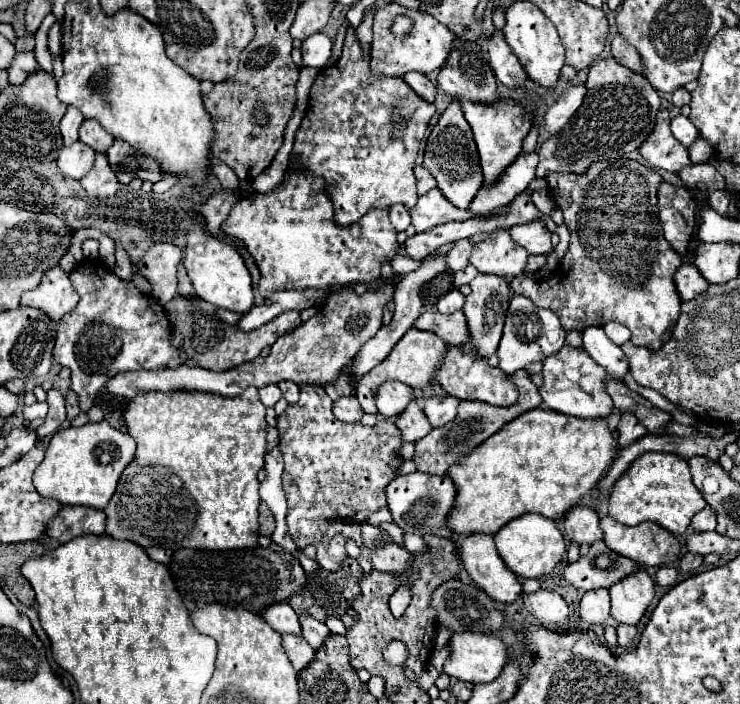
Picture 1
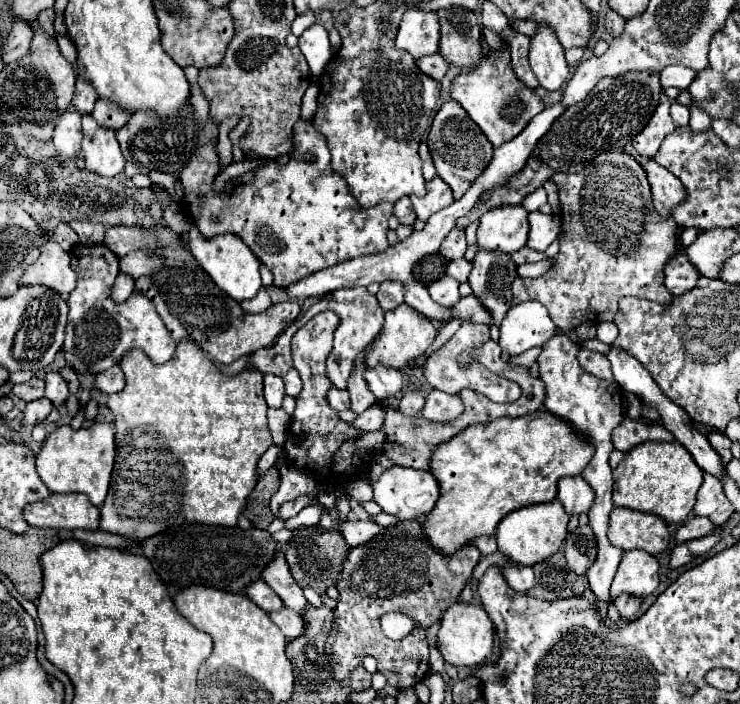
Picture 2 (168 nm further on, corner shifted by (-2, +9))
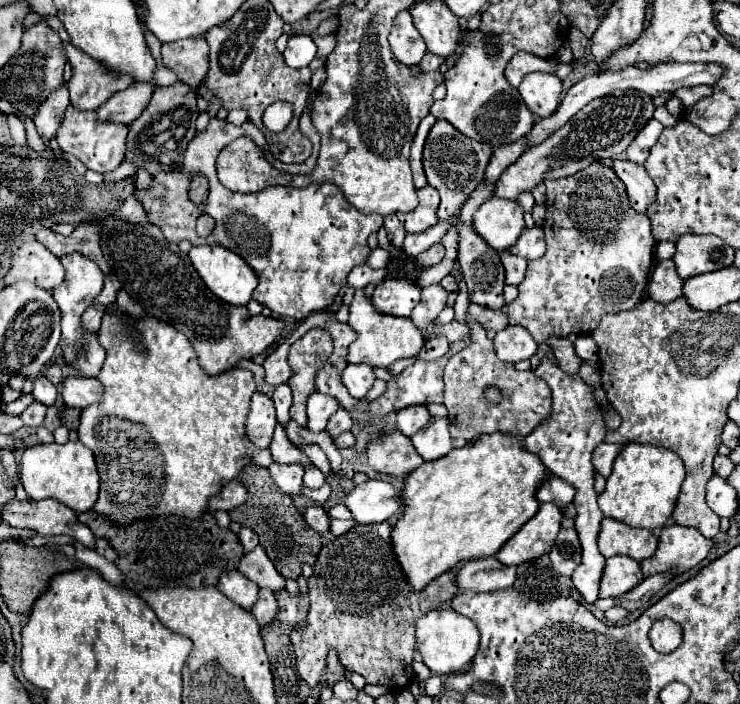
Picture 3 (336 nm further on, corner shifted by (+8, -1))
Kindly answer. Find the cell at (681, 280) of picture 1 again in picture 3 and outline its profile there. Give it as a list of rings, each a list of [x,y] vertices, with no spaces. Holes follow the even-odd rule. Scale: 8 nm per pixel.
[[[659,261],[649,277],[647,295],[657,303],[671,303],[681,295],[681,283],[683,279],[677,275],[673,261]]]

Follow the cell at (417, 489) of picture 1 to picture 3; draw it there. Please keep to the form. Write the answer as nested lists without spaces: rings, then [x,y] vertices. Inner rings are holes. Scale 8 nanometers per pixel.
[[[369,479],[361,485],[355,485],[345,497],[343,503],[353,513],[357,523],[383,523],[389,517],[397,515],[403,507],[401,497],[395,493],[391,483]]]

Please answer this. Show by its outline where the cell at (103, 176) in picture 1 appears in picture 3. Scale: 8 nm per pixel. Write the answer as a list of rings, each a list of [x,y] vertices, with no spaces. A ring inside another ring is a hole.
[[[67,107],[61,127],[57,131],[57,143],[61,151],[75,155],[81,163],[87,165],[87,169],[97,173],[109,173],[119,167],[119,163],[125,157],[125,135],[129,133],[127,125],[115,125],[115,123],[101,123],[97,121],[97,111],[81,111],[77,107]]]

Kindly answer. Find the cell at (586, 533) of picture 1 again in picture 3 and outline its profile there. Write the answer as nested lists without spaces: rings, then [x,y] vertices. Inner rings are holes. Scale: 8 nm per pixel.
[[[551,475],[551,477],[543,479],[543,483],[539,485],[535,497],[541,503],[555,503],[559,509],[565,509],[575,497],[575,487],[569,485],[567,481],[563,481],[561,477]]]

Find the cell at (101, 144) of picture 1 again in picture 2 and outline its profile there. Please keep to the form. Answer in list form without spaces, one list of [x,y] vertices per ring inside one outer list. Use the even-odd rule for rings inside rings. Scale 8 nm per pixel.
[[[99,99],[95,103],[95,109],[93,109],[91,117],[95,117],[95,121],[99,125],[103,125],[105,129],[115,129],[117,131],[117,129],[121,129],[129,121],[131,113],[129,111],[119,111],[109,101],[101,101]]]

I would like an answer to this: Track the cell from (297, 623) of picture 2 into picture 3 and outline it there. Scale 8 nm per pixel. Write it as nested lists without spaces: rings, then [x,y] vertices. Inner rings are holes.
[[[259,589],[259,597],[257,597],[257,603],[251,607],[251,613],[261,627],[273,623],[277,615],[277,601],[273,597],[273,591]]]

